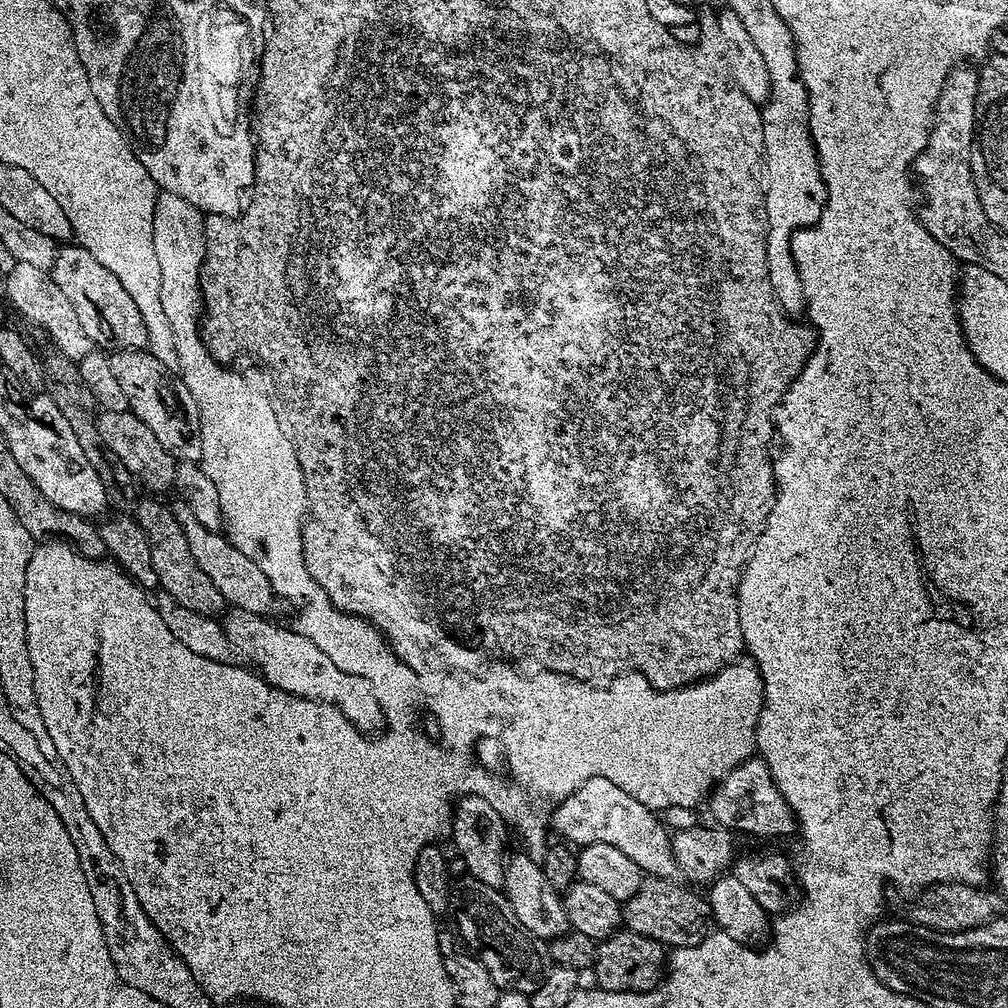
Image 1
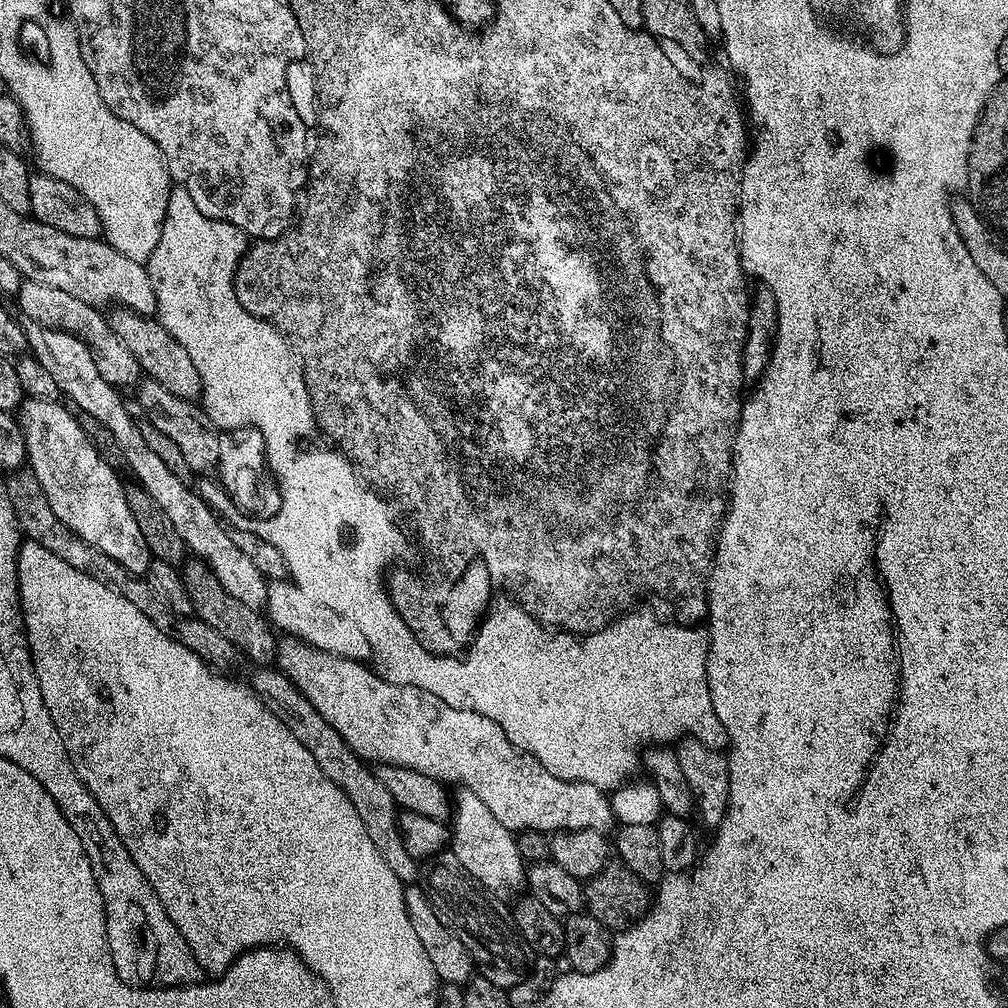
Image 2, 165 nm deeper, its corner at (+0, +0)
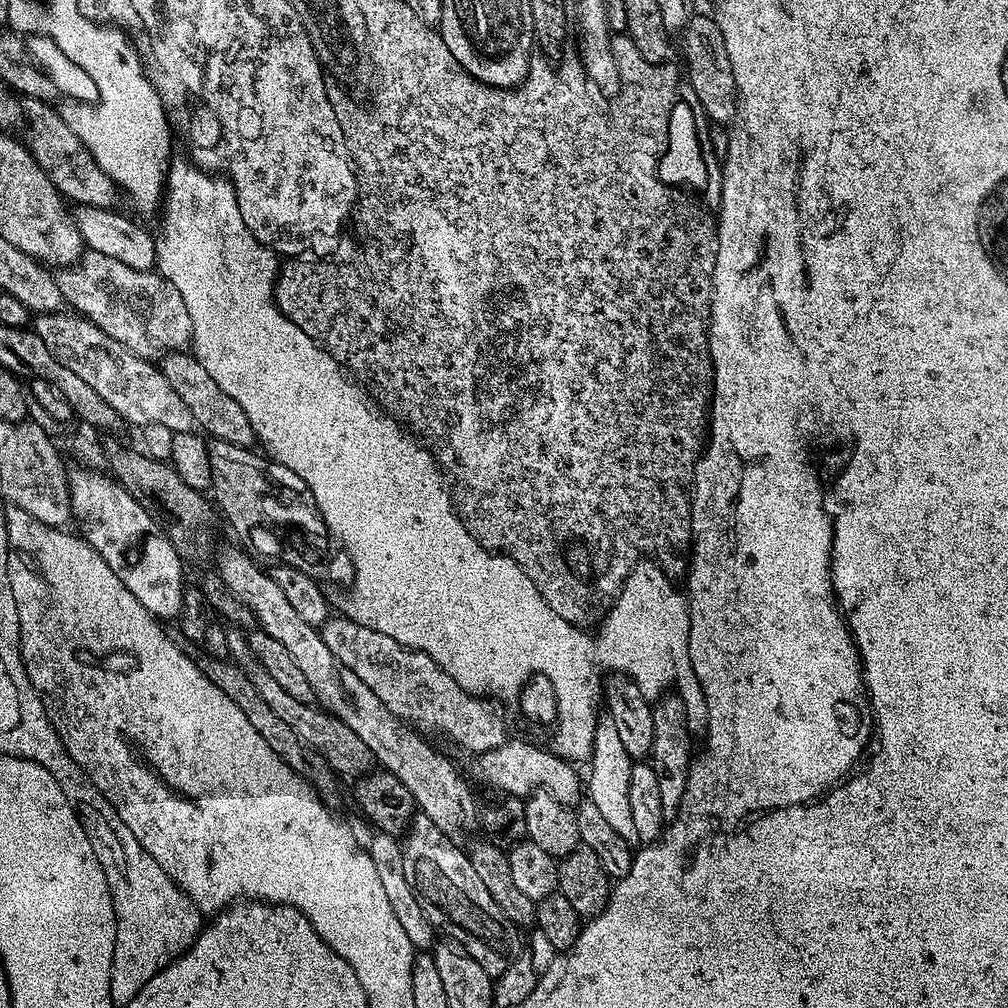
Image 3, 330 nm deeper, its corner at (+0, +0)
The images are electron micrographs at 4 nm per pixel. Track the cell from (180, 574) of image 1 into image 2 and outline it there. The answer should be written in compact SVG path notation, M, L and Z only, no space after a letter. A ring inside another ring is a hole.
M192 558L183 565L184 585L190 594L194 616L207 626L213 627L230 642L237 653L245 652L260 666L267 665L276 659L277 633L271 623L257 609L246 606L246 602L238 602L231 594L226 594L226 586L218 582L218 578L202 561Z

